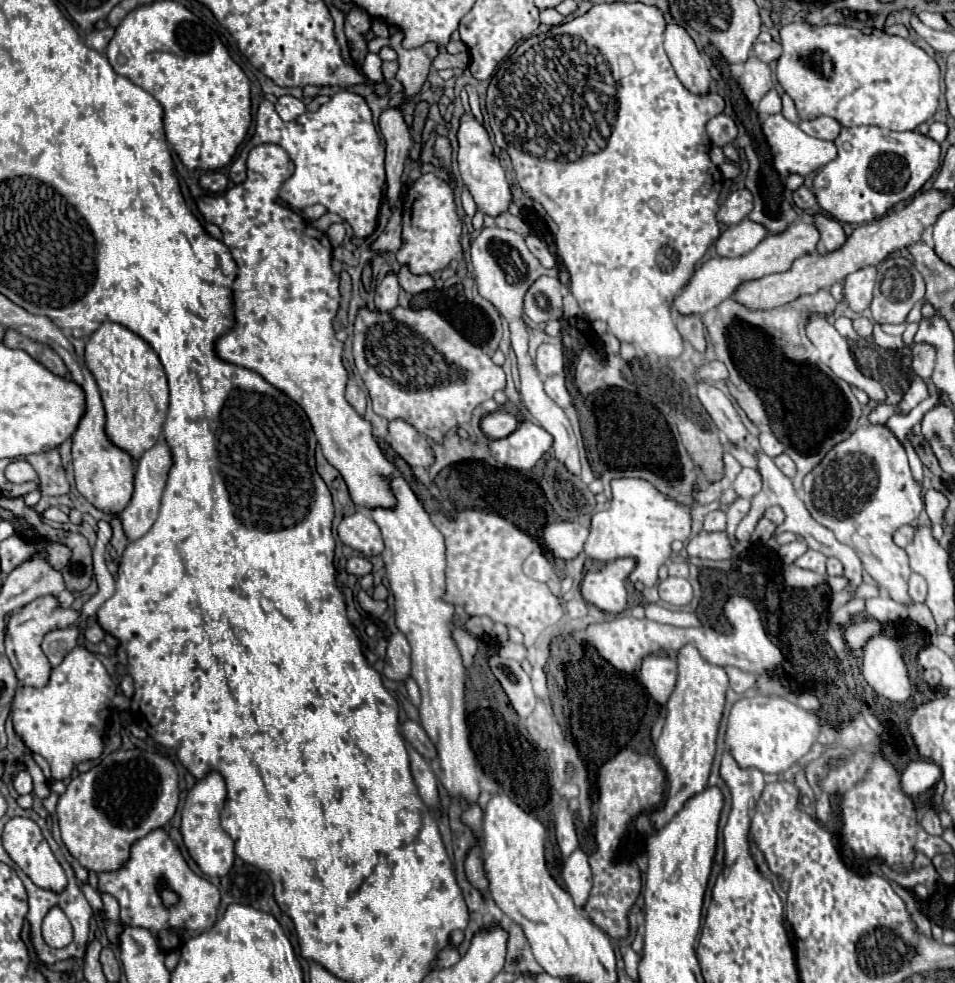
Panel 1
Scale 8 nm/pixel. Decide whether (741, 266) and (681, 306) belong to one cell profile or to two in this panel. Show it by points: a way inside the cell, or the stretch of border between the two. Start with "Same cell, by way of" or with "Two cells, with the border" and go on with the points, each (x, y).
Same cell, by way of (681, 302)

